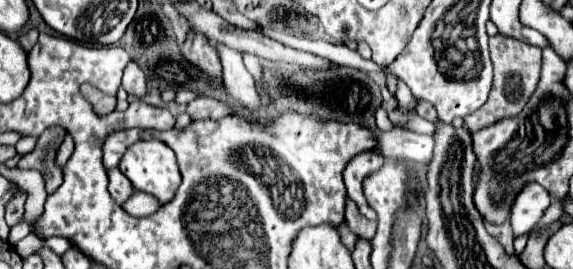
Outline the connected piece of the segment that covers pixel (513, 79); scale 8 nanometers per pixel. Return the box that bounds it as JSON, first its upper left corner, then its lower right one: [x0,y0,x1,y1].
[464,35,542,133]

